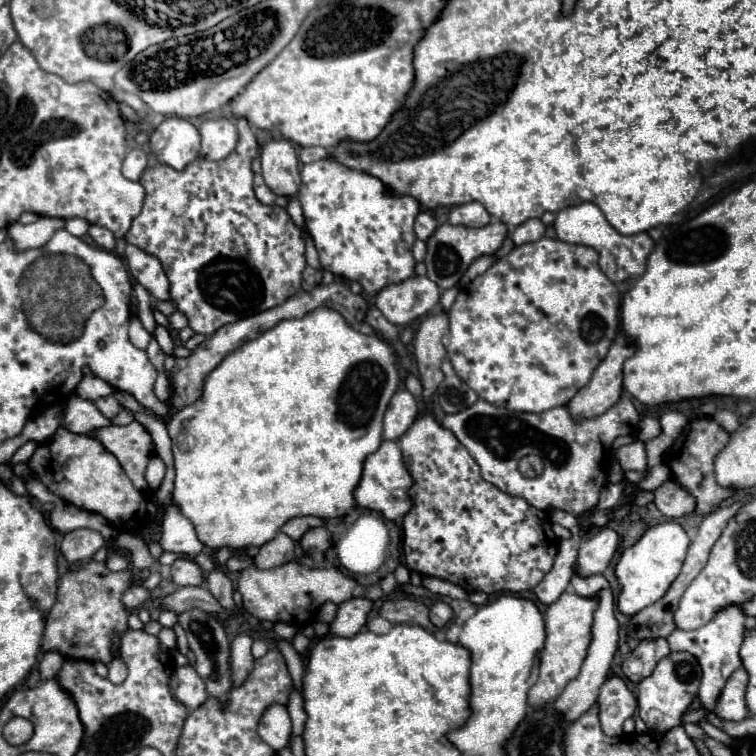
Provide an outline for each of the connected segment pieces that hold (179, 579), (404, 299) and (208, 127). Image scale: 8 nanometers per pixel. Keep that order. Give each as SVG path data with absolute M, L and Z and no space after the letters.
M178 558L172 564L172 580L178 586L202 586L204 584L202 568L192 560Z
M412 276L404 282L386 286L376 296L376 308L396 326L414 322L436 308L442 290L428 276Z
M206 118L200 124L202 136L202 150L200 154L208 160L222 160L226 158L238 144L238 130L236 124L228 118Z

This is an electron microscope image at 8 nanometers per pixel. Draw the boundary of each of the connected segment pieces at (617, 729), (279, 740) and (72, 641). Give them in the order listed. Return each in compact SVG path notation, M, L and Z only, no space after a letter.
M608 678L598 696L602 732L608 736L620 736L622 724L636 712L636 696L628 690L622 678Z
M272 704L270 708L266 708L266 712L258 724L258 734L274 750L282 750L282 748L290 746L292 722L290 722L286 706Z
M86 562L78 570L70 570L60 578L58 600L46 616L46 632L42 640L42 652L60 652L64 658L82 658L86 662L102 662L110 664L114 660L112 654L112 636L122 636L128 630L128 610L122 604L122 594L132 586L132 572L112 572L104 562Z

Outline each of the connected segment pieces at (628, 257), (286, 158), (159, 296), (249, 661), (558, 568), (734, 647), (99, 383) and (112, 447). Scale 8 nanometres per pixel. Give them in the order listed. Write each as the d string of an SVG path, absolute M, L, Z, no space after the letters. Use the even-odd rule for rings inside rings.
M584 202L584 204L560 210L556 214L554 230L556 230L558 240L562 240L562 242L584 244L584 246L594 248L598 252L598 256L600 256L602 272L616 284L624 282L624 280L628 280L632 276L642 276L642 272L646 272L646 260L648 260L650 252L654 250L654 240L646 232L634 234L634 236L618 234L608 224L608 220L604 218L602 210L596 204L592 204L592 202Z
M272 138L260 150L262 176L272 192L294 196L300 188L298 156L290 140Z
M126 244L126 258L132 272L132 278L140 282L156 300L168 300L170 294L170 282L168 276L156 256L150 256L148 252L142 252L138 246Z
M240 634L232 642L230 668L232 668L232 676L234 676L234 686L242 684L242 680L246 680L246 676L254 668L254 656L250 652L250 646L252 646L252 638L248 634Z
M572 536L568 540L562 540L552 570L534 588L536 598L542 604L556 602L560 598L560 594L570 586L570 578L572 578L572 572L574 572L576 556L578 556L578 536Z
M728 606L720 614L716 614L706 626L696 630L674 630L668 636L668 644L672 652L690 652L698 658L702 666L702 684L700 684L700 704L706 712L714 712L718 696L722 694L722 688L732 672L736 672L742 666L740 658L740 646L744 640L744 618L746 614L738 606Z
M92 374L84 376L82 382L76 388L76 396L84 398L84 400L90 400L90 402L94 402L94 400L98 400L102 396L110 396L112 392L114 392L114 388L108 382L100 380L100 378L92 376Z
M136 420L128 426L106 426L96 430L96 438L110 450L124 468L126 476L140 490L148 490L148 482L144 478L150 456L154 454L154 442L148 430Z

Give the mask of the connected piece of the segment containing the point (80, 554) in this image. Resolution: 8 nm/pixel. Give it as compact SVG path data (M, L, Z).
M72 530L64 536L60 550L68 562L84 562L90 560L106 540L96 530Z

